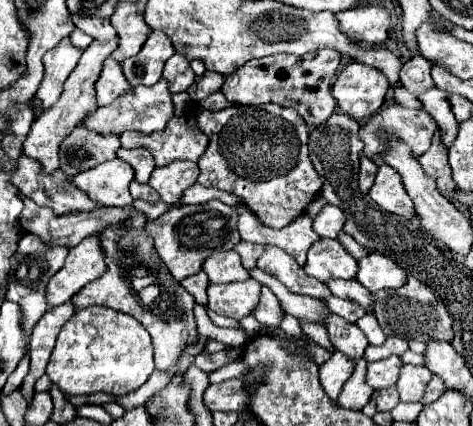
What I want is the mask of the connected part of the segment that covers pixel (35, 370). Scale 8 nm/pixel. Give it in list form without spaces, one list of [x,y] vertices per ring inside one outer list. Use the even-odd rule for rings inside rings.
[[[64,302],[60,306],[50,308],[34,326],[32,330],[32,338],[30,338],[30,372],[22,382],[22,394],[26,398],[26,402],[32,400],[34,394],[34,382],[46,372],[46,364],[50,358],[50,352],[54,348],[56,336],[60,332],[60,328],[70,320],[74,312],[72,302]]]

